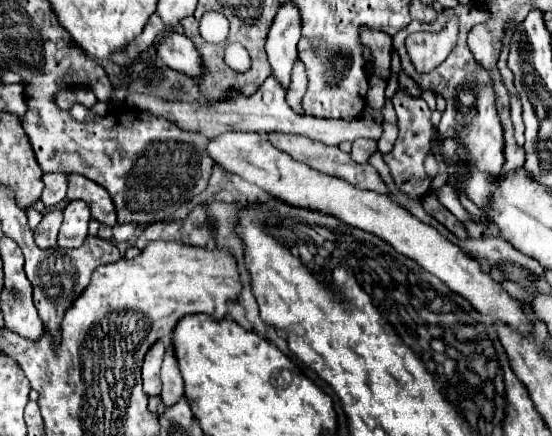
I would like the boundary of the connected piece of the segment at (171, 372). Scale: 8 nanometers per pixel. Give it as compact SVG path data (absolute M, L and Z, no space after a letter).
M167 346L167 354L165 354L165 360L163 360L161 382L163 382L161 398L163 398L163 404L169 408L179 398L183 398L183 378L179 374L177 360L175 360L175 354L173 354L173 348L171 346Z

